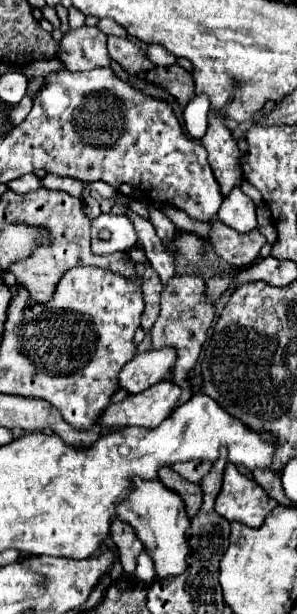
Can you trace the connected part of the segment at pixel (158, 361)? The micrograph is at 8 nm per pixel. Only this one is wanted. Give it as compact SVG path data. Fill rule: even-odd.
M167 346L137 354L121 370L119 386L129 390L131 394L143 392L153 384L165 380L169 376L169 370L173 370L173 362L175 362L175 350Z

